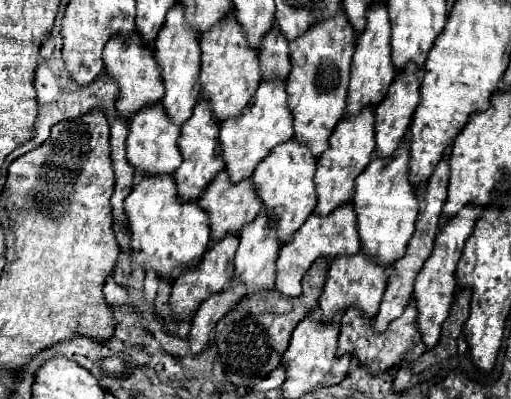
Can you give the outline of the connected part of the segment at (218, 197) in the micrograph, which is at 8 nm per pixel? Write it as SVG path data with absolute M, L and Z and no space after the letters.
M221 170L215 174L215 180L205 188L203 196L199 198L199 206L209 212L211 240L213 242L221 240L227 232L239 232L243 224L251 222L263 210L263 202L259 200L259 196L255 196L255 186L251 184L251 178L235 184L229 180L227 170Z

